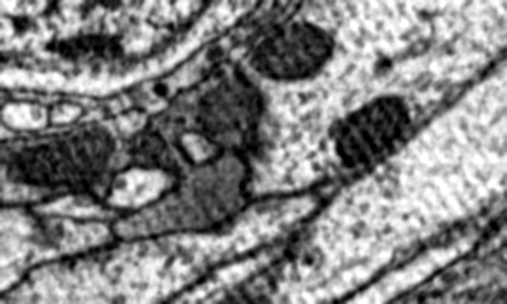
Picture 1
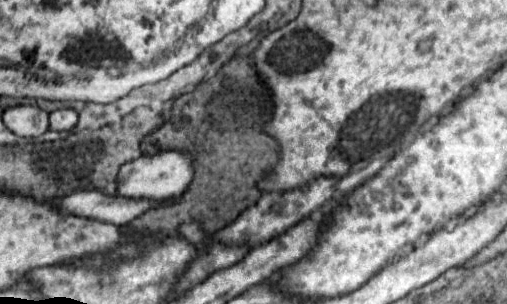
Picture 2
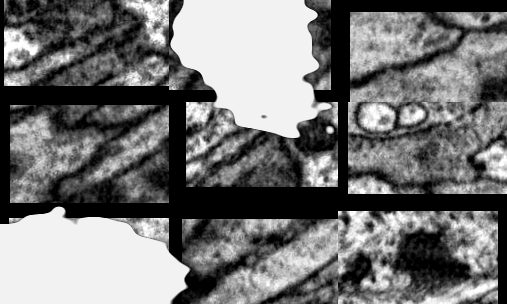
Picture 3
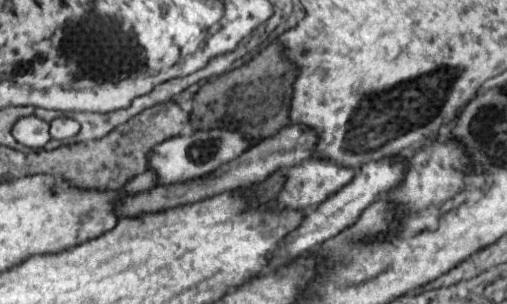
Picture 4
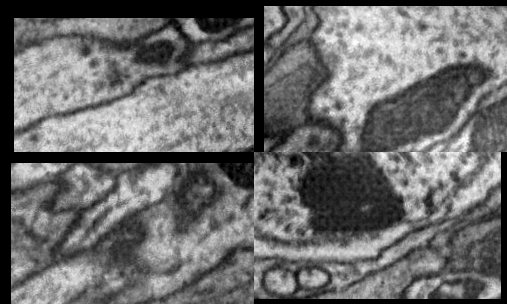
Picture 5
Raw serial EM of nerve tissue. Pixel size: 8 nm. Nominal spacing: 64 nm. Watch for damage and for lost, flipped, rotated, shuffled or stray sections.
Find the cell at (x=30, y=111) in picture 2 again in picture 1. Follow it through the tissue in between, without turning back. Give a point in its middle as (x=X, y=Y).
(x=24, y=117)

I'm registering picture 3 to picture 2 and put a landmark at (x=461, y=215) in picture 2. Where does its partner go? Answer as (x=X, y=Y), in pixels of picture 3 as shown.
(x=304, y=231)

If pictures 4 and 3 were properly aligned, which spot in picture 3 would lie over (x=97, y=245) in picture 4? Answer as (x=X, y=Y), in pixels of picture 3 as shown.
(x=447, y=53)

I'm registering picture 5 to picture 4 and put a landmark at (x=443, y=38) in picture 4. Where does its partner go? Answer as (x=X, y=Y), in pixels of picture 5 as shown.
(x=453, y=43)

